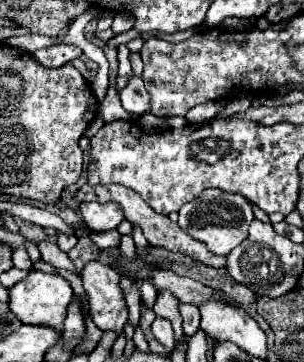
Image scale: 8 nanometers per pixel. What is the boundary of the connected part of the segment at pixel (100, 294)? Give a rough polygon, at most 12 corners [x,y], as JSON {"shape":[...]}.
{"shape":[[99,261],[81,271],[89,315],[123,333],[127,305],[119,273]]}

